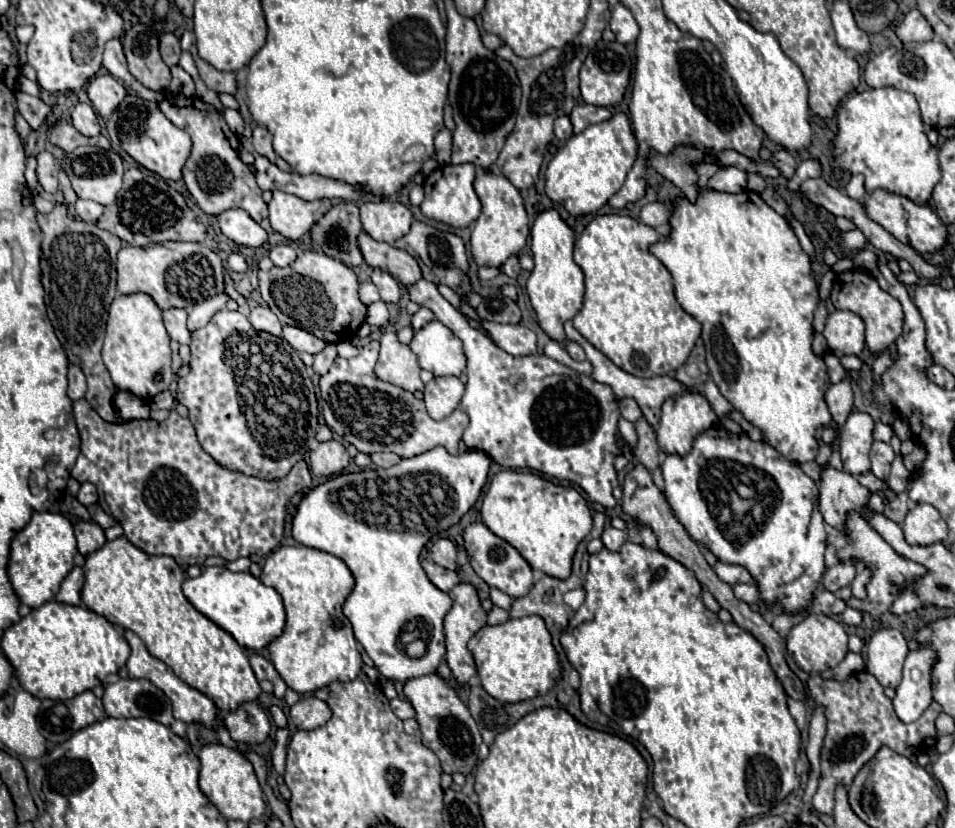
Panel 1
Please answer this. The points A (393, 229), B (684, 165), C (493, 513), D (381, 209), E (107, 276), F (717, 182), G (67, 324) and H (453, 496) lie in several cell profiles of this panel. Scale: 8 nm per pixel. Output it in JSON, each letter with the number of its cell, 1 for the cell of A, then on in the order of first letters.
{"A":1,"B":2,"C":3,"D":1,"E":4,"F":5,"G":4,"H":6}

